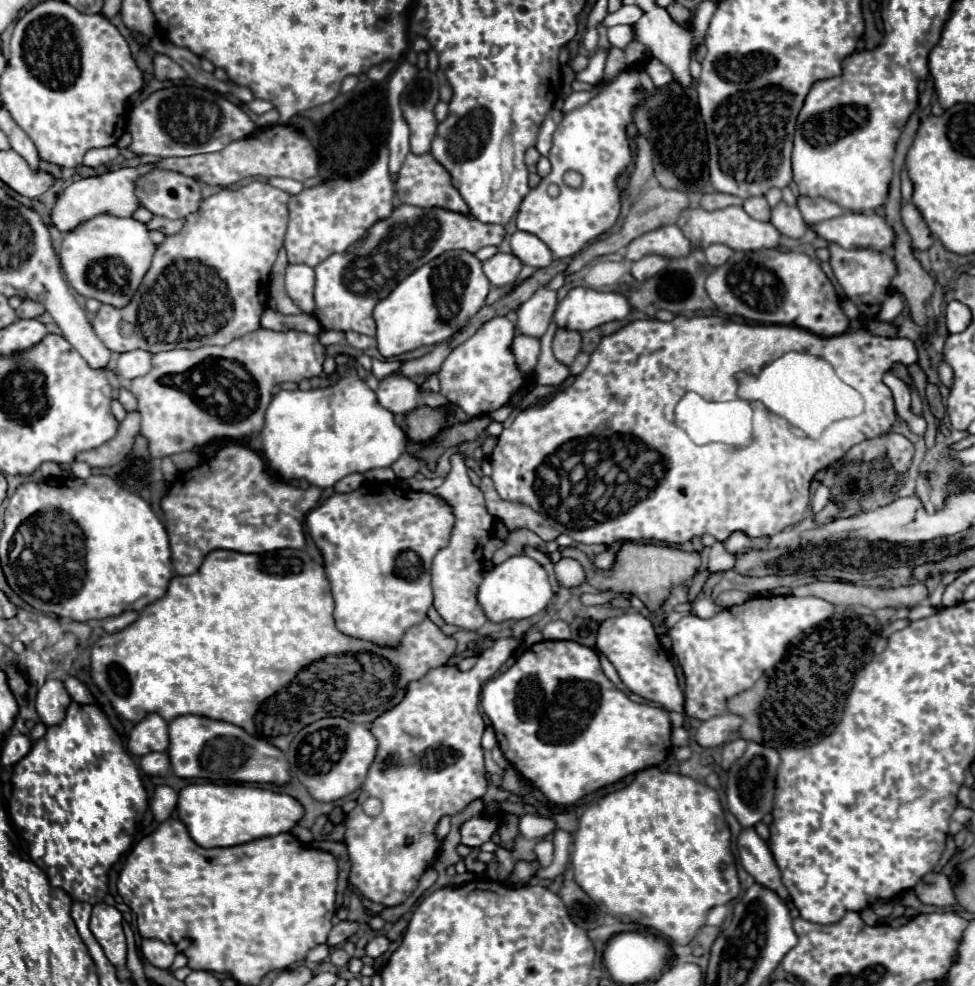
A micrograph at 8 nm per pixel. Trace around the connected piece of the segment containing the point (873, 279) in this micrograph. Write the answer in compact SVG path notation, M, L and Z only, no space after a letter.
M828 245L832 271L842 285L846 297L856 303L862 317L874 317L880 311L884 297L890 293L890 281L896 275L896 265L892 257L872 251L872 249L842 249L840 245Z

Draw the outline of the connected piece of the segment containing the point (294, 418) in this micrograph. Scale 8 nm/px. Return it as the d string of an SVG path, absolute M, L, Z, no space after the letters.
M352 369L326 389L278 391L266 409L260 437L262 457L270 473L282 481L304 479L320 489L334 487L350 473L390 467L408 443L394 423L394 415L380 407L376 393Z

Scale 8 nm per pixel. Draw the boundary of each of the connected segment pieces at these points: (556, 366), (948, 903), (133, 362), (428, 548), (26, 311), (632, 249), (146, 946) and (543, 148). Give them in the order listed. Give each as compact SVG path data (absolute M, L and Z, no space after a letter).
M552 323L548 327L548 331L542 335L542 353L538 359L538 365L534 369L536 373L536 383L538 385L562 385L564 379L570 375L568 367L564 363L560 363L554 355L552 355L552 337L556 333L556 325Z
M928 873L924 879L914 887L918 899L926 905L936 905L936 907L954 907L956 897L950 885L950 879L940 873Z
M130 351L120 355L118 359L118 375L124 379L136 379L142 377L150 371L150 361L152 361L152 353L148 351Z
M360 487L352 493L332 495L308 513L306 527L324 557L324 569L336 601L334 619L338 631L380 647L398 647L404 633L420 625L432 605L430 563L440 547L448 545L454 515L432 493L382 487Z
M24 299L18 313L20 313L22 319L38 319L44 313L44 307L40 307L40 303L36 303L36 301Z
M666 225L634 239L628 245L626 259L638 261L646 255L678 259L678 257L688 257L690 251L692 251L692 245L688 243L688 239L684 239L684 235L680 235L680 229L676 225Z
M187 938L179 943L164 943L160 939L142 939L142 953L154 967L170 969L174 963L174 957L189 945L190 939Z
M552 109L552 111L546 115L546 119L542 121L542 125L540 125L536 149L538 149L540 155L544 155L544 157L548 155L548 151L550 151L550 147L552 147L552 133L554 133L554 129L558 127L560 119L562 119L562 113L560 113L558 109Z

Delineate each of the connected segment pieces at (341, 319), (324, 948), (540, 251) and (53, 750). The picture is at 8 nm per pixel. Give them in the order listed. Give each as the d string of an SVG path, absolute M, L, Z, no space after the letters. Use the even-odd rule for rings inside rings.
M400 205L388 219L372 225L368 229L368 235L348 253L330 255L326 261L314 267L316 271L314 317L320 321L324 329L374 335L376 331L372 319L374 305L384 295L388 295L400 281L404 281L410 273L430 263L444 251L464 249L468 253L476 253L486 245L500 245L502 239L504 239L502 225L484 225L470 215L440 211L438 207L432 211L424 211L420 207Z
M318 945L318 947L314 947L314 949L310 949L310 951L308 951L308 955L306 955L306 961L320 963L320 961L324 961L328 955L330 955L330 949L328 949L328 945Z
M516 231L510 239L512 245L512 253L524 263L524 265L532 265L536 269L540 267L548 267L554 261L552 251L548 249L546 243L542 243L536 235L532 233L524 233L524 231Z
M70 703L68 711L66 711L66 719L60 725L52 725L48 727L46 735L42 739L38 739L34 743L34 747L30 749L30 753L26 757L22 757L16 765L14 765L14 773L12 773L12 797L10 797L8 812L12 824L16 826L18 835L28 843L28 853L30 859L48 875L52 887L64 889L72 899L82 901L82 903L102 903L104 895L108 893L108 871L110 867L124 855L130 851L132 843L134 843L134 833L136 833L136 825L140 823L142 815L148 811L148 795L146 789L142 785L140 779L140 771L138 765L134 763L134 759L130 757L130 753L124 749L120 735L114 731L114 727L110 725L108 717L100 711L100 707L96 705L78 705L78 703Z

